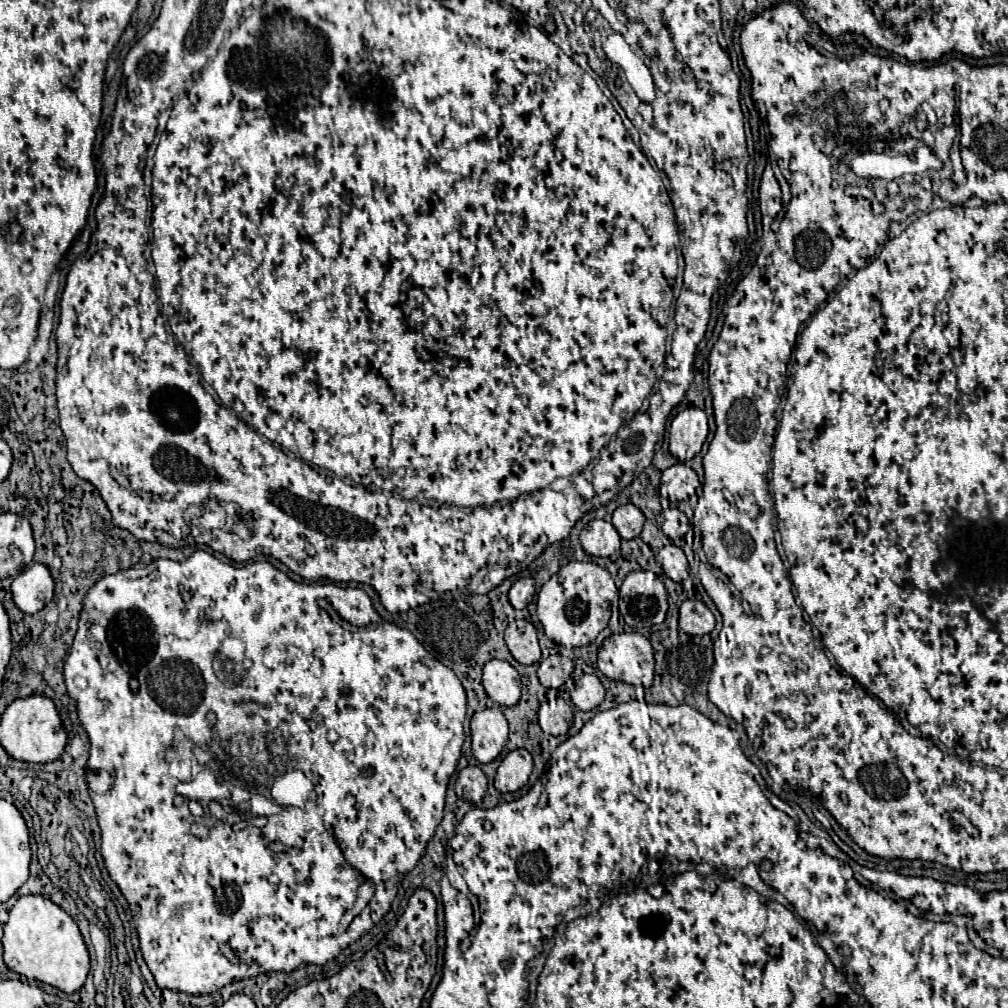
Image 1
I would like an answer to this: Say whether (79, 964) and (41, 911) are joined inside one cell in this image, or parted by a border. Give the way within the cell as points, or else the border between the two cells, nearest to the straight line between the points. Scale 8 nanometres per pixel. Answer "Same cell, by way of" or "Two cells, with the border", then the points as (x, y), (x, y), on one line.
Same cell, by way of (59, 941)

